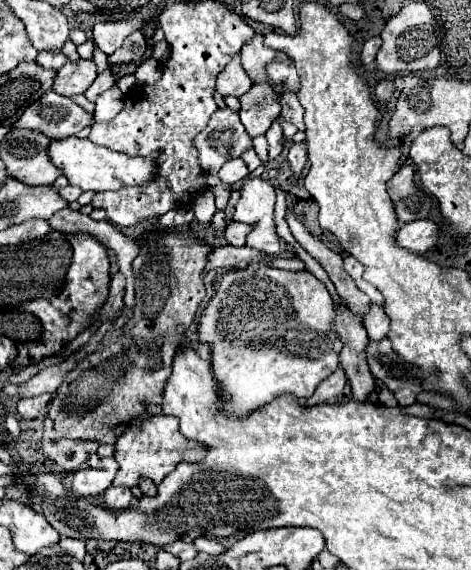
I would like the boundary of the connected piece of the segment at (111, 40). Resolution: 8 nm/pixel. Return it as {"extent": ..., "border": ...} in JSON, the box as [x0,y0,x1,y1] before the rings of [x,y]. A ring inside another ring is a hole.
{"extent":[93,16,145,54],"border":[[[131,16],[115,22],[95,22],[93,38],[105,54],[113,54],[129,34],[141,30],[143,22],[145,20],[141,16]]]}

